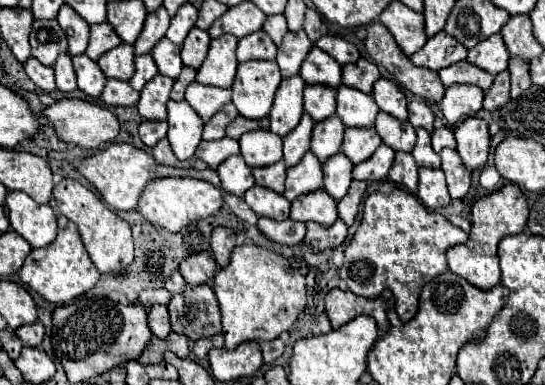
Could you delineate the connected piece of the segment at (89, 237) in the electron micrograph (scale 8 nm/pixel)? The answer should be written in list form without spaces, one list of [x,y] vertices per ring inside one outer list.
[[[62,180],[58,186],[54,186],[54,198],[58,204],[60,214],[70,218],[82,236],[82,242],[98,268],[98,272],[118,272],[126,268],[134,258],[134,244],[132,244],[132,232],[126,220],[122,220],[118,214],[114,214],[94,192],[90,192],[86,186],[82,186],[78,180]]]

